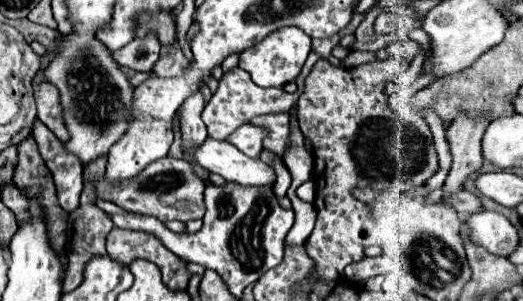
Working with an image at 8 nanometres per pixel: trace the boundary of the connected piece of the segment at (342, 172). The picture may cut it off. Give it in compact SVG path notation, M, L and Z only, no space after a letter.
M389 57L383 61L371 61L363 63L351 69L333 67L327 59L319 59L309 75L303 81L303 93L297 101L299 111L299 127L305 137L311 139L313 145L313 175L311 179L317 185L315 195L315 209L317 209L317 223L311 233L311 237L305 241L305 249L309 257L317 263L317 279L321 281L333 281L343 275L343 269L349 263L361 261L363 251L373 245L375 235L375 221L371 219L371 209L357 201L351 195L353 187L373 187L373 189L387 189L391 185L425 185L437 171L437 153L433 147L433 135L429 131L429 125L425 119L417 117L413 125L403 125L395 113L389 109L387 95L385 95L385 83L395 75L395 69L407 69L409 61L401 57Z

